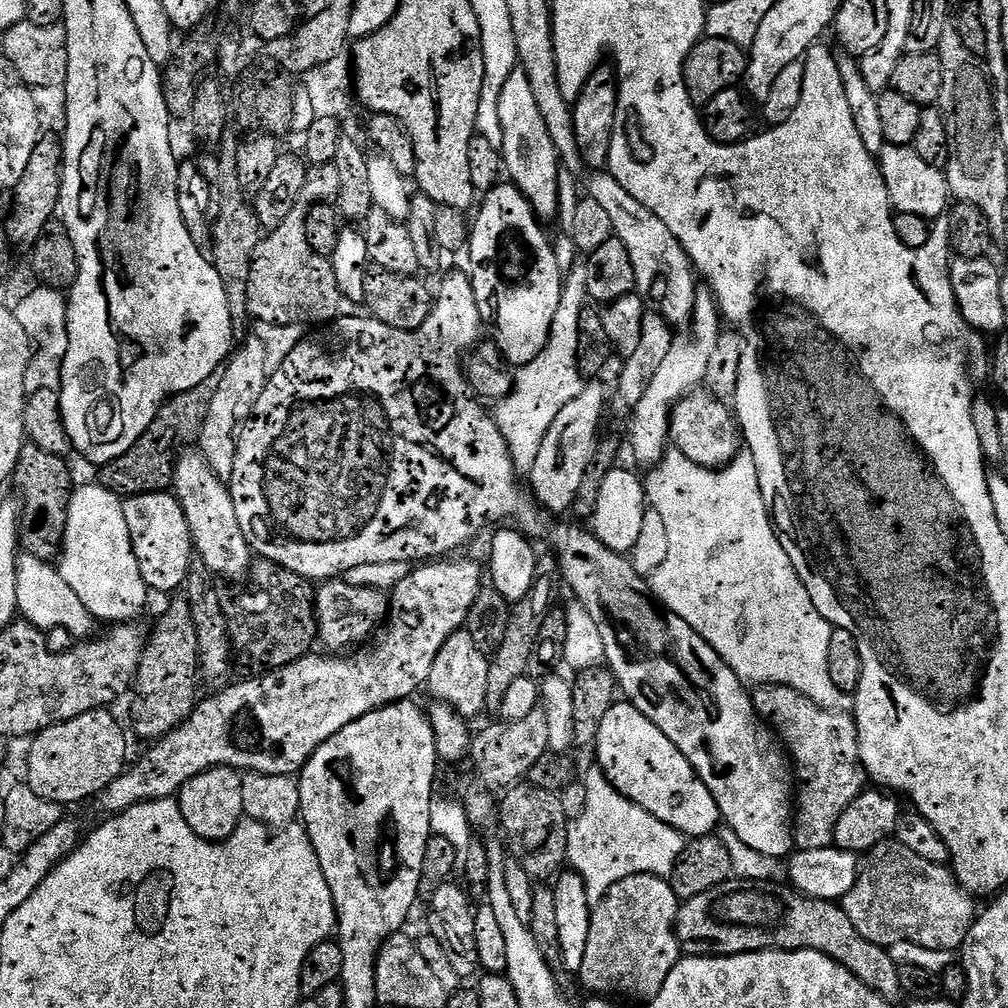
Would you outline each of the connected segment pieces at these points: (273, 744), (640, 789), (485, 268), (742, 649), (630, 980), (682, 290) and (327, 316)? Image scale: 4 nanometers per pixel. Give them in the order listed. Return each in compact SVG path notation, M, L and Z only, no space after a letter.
M460 558L421 563L391 589L386 627L379 633L380 641L378 636L371 646L361 647L351 654L309 654L284 668L253 675L248 678L252 680L244 680L241 684L229 683L219 689L221 692L205 700L203 697L175 730L155 741L149 747L152 749L136 765L133 763L102 793L105 810L108 814L115 814L147 800L175 797L186 782L210 768L235 768L245 773L295 777L304 763L326 741L334 738L338 730L350 726L350 722L370 714L375 708L415 697L415 692L427 685L430 670L434 670L434 658L438 658L442 646L446 646L446 638L467 625L471 607L482 589L479 566L472 560L456 559Z
M627 702L613 704L610 710L606 710L606 718L602 718L594 751L605 778L612 783L609 785L625 800L637 804L642 810L648 811L654 818L664 822L666 826L683 833L685 837L711 836L717 831L722 817L712 791L702 782L692 763L682 754L682 750L678 750L678 746L674 746L674 742L670 742L670 738L666 738L666 734L662 734L662 730L658 730L658 726L654 726L654 722L646 718L646 714L642 714L642 710Z
M501 182L483 197L482 203L479 205L480 213L476 216L476 221L472 220L470 224L470 235L466 247L466 255L468 254L467 267L470 269L472 277L472 285L474 286L474 298L478 298L478 310L481 317L485 321L492 323L491 339L500 347L500 353L508 360L509 365L523 366L534 361L538 354L542 352L547 344L548 335L551 330L551 323L554 322L554 314L558 311L558 304L560 298L560 287L562 283L562 271L559 268L558 262L555 260L555 250L553 248L553 241L548 238L547 234L540 229L541 221L538 219L535 210L531 206L531 202L515 187L511 182Z
M668 450L665 451L664 457L660 459L660 463L649 472L652 473L646 476L646 499L651 511L662 514L669 538L669 554L666 557L666 562L658 566L650 575L651 595L667 611L678 614L678 618L686 621L728 663L730 670L734 670L734 674L739 680L743 680L745 685L781 684L790 690L798 690L798 694L810 698L810 702L814 702L826 710L851 713L854 708L853 693L838 690L838 686L834 686L834 678L830 678L830 662L828 659L830 658L830 638L834 629L826 618L822 618L822 614L818 614L818 610L814 606L806 586L798 578L786 550L782 550L782 542L772 523L769 501L765 500L760 489L758 470L754 466L754 454L747 450L740 450L725 468L703 468L694 462L690 462L690 458L686 458L686 454Z
M650 873L623 878L609 888L603 900L593 907L586 958L582 958L578 980L592 994L607 994L612 998L629 996L644 1002L653 1000L662 986L666 986L670 970L674 970L682 958L680 940L676 936L676 916L681 903L665 877Z
M596 170L591 175L588 180L587 199L599 202L606 209L615 239L620 240L622 246L626 246L626 254L630 254L630 266L634 266L637 289L641 293L648 292L664 276L664 293L660 296L659 315L673 326L691 325L698 285L692 260L686 250L680 245L678 238L670 234L670 226L666 226L666 222L662 222L658 214L646 210L646 206L642 206L642 202L638 202L634 194L626 191L622 182L615 180L611 172Z
M333 163L309 167L300 200L278 228L261 239L252 259L248 283L248 315L253 321L288 328L291 324L331 325L341 315L342 297L331 259L318 254L306 239L308 209L335 201L340 185Z

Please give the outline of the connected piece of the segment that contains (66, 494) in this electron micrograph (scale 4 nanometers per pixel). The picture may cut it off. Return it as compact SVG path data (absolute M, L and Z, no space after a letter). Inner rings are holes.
M25 443L22 454L18 458L14 484L24 491L24 500L20 509L20 533L22 535L22 548L25 553L39 560L55 561L60 555L60 549L64 547L64 531L66 530L66 518L68 507L72 501L74 483L72 484L72 472L68 469L69 461L62 456L55 456L46 450L39 448L37 444Z

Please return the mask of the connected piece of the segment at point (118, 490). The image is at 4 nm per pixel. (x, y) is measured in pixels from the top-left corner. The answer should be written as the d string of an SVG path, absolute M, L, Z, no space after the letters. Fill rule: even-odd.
M199 384L194 390L186 390L165 402L160 407L160 415L142 434L142 438L138 438L138 442L134 442L134 446L130 446L126 454L103 465L101 472L104 473L98 476L99 483L121 498L169 491L176 479L176 447L180 440L199 441L200 431L206 422L206 414L213 398L214 387Z

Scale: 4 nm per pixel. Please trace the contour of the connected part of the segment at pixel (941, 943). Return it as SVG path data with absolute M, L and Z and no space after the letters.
M899 842L879 844L872 849L867 860L861 867L857 884L842 900L845 914L854 922L854 930L858 930L858 934L862 934L866 942L874 942L887 949L894 947L896 943L914 943L934 951L963 949L966 934L976 921L978 907L976 908L977 901L964 891L951 867L927 864L913 852L907 852Z

